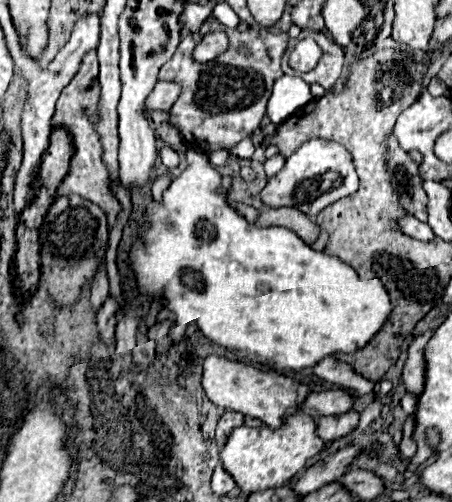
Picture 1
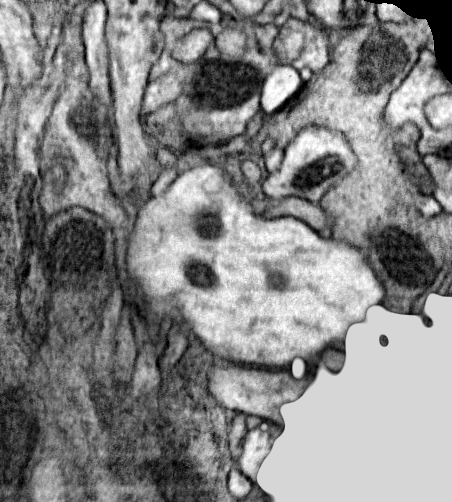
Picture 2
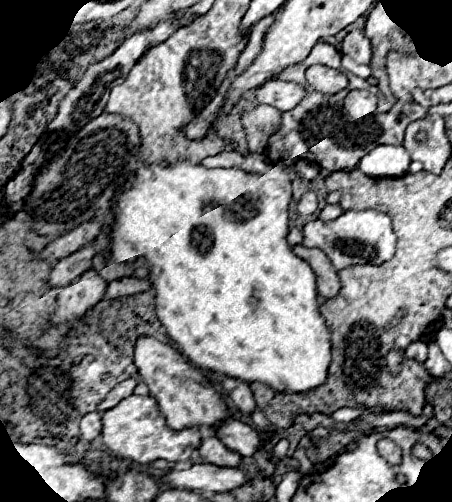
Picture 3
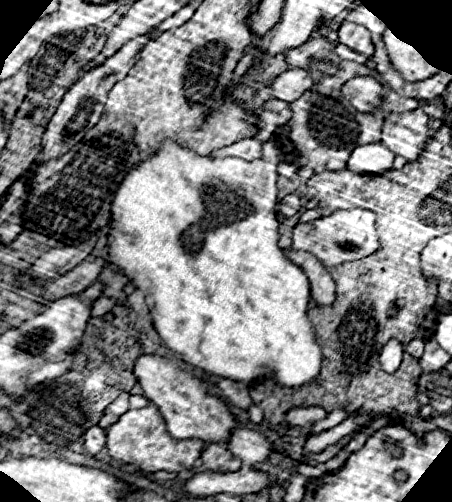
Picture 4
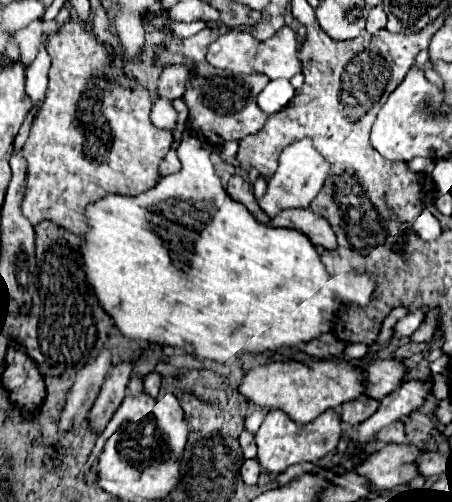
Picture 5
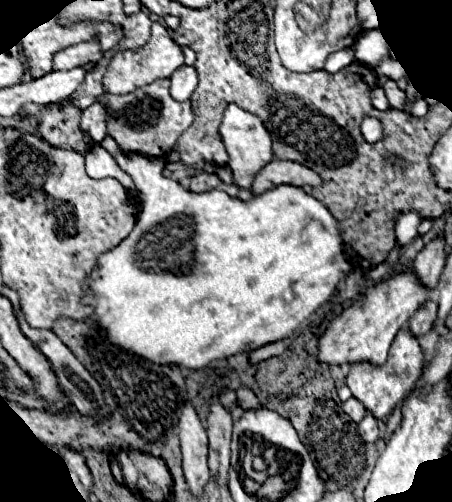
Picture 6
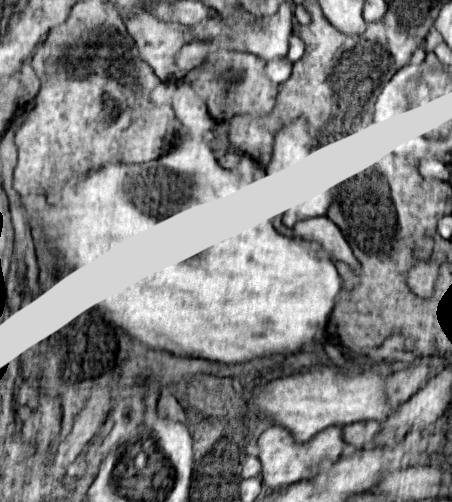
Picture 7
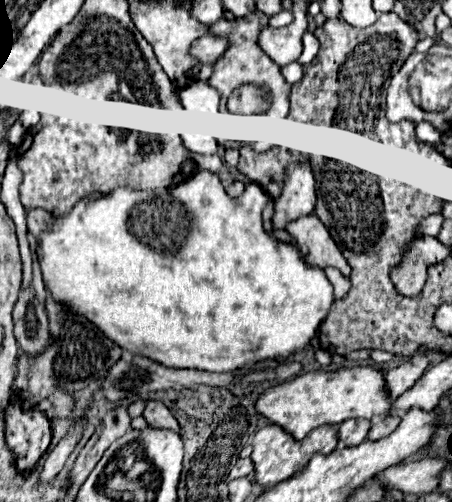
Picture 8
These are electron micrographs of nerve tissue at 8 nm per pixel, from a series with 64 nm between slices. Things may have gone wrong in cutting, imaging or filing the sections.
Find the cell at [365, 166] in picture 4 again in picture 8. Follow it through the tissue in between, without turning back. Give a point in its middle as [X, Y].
[293, 73]

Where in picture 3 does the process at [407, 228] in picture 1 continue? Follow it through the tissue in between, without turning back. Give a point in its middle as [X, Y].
[418, 352]

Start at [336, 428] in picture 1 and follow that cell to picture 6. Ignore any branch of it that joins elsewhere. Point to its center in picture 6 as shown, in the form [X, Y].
[423, 322]

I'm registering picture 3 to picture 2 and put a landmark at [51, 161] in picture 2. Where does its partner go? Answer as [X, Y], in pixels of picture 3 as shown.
[146, 72]

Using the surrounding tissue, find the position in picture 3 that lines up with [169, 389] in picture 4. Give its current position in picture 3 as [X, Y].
[170, 380]

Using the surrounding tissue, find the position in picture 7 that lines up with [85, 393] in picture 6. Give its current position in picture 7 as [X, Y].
[19, 272]

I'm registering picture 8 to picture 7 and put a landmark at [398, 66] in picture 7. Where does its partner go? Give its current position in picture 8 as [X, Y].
[407, 54]

